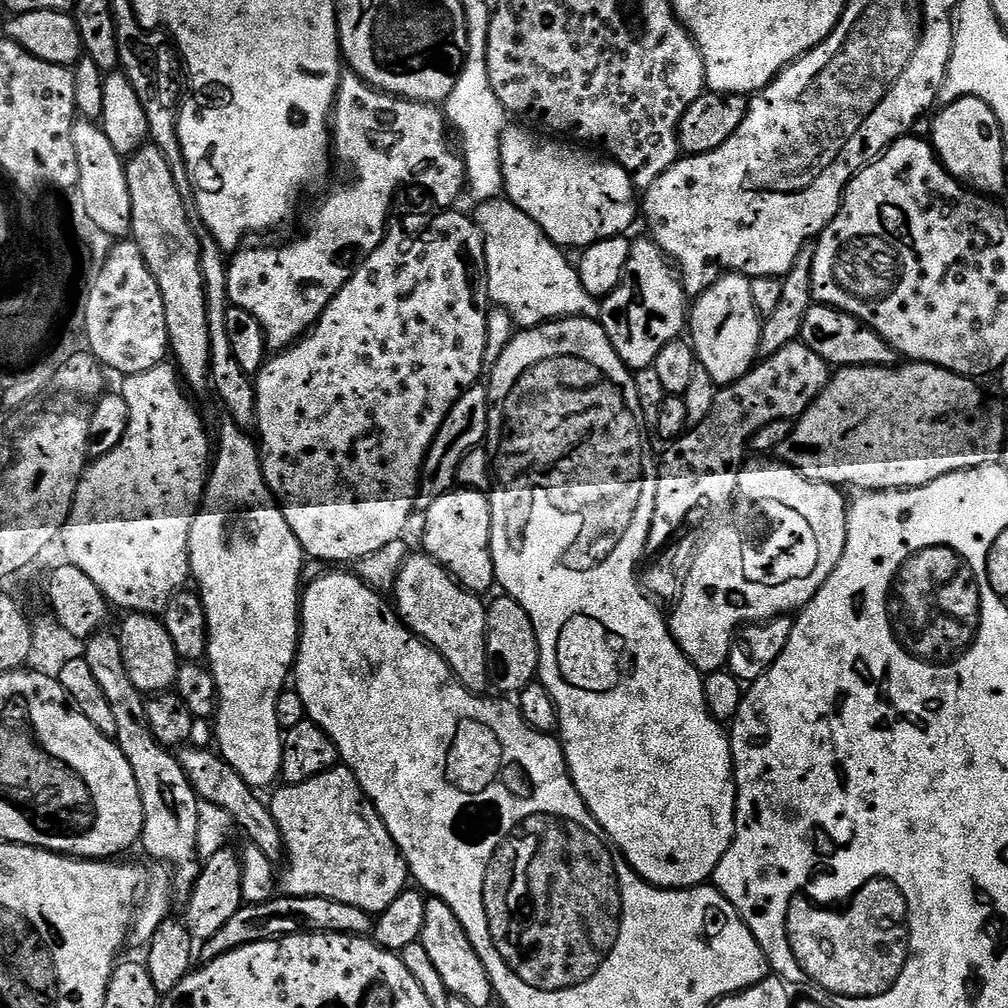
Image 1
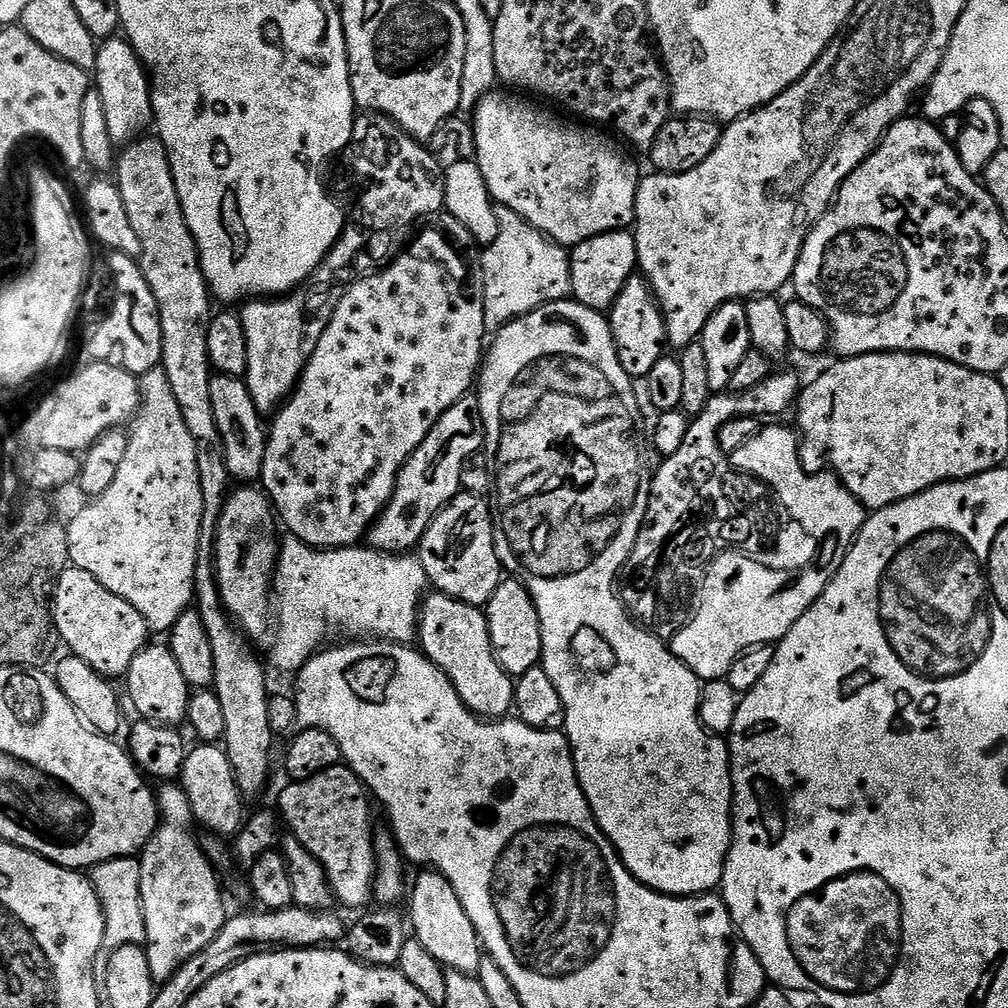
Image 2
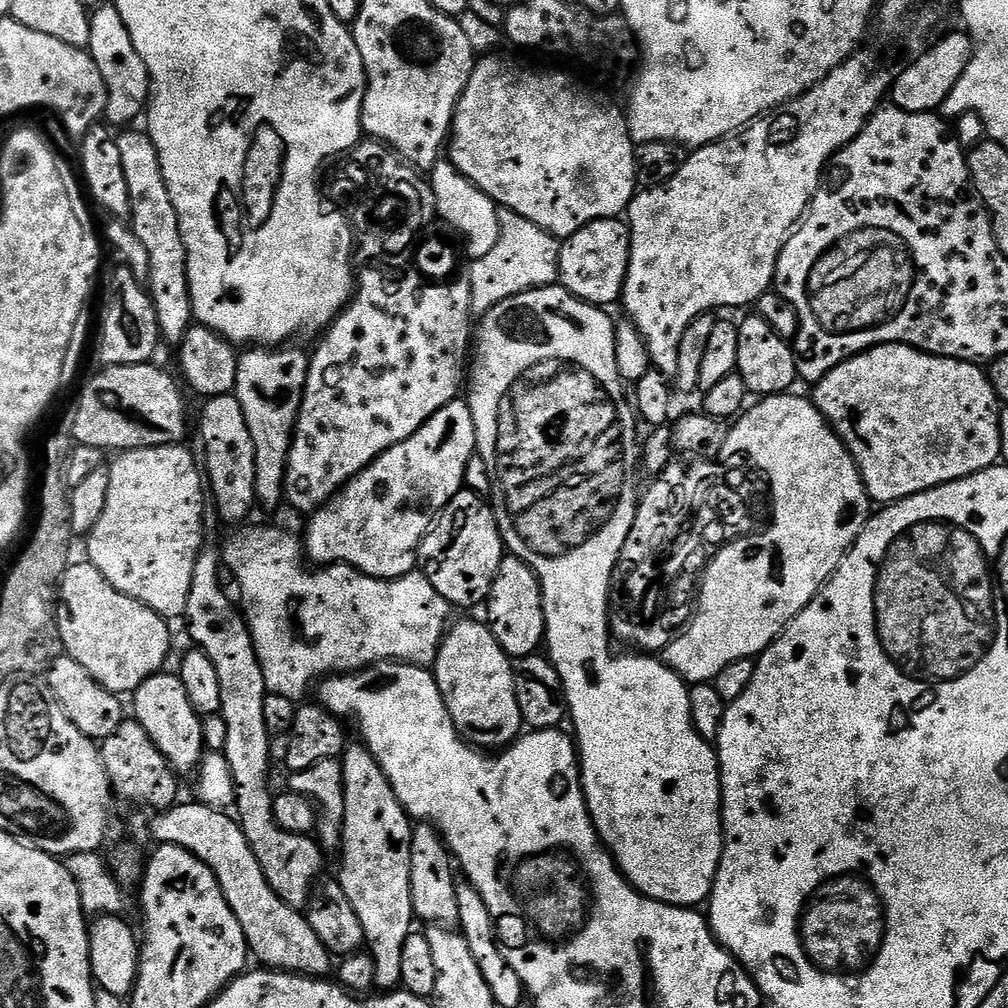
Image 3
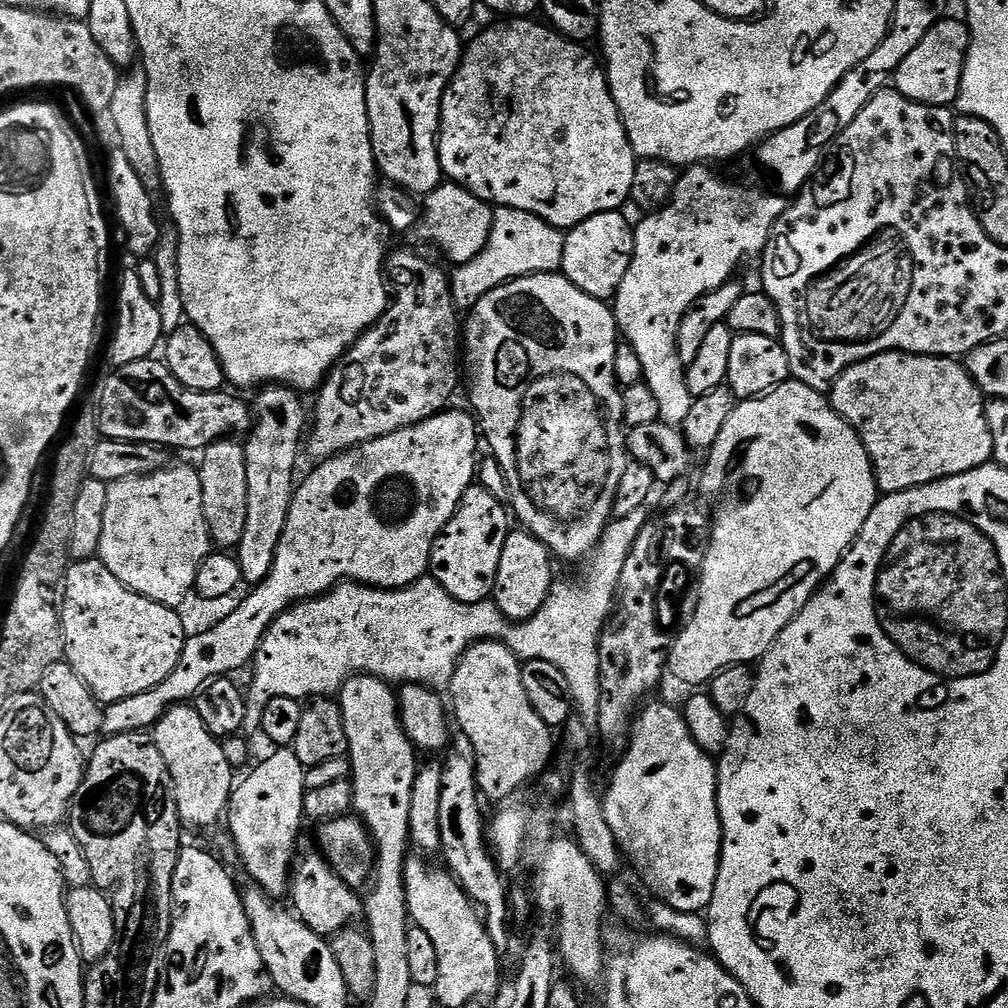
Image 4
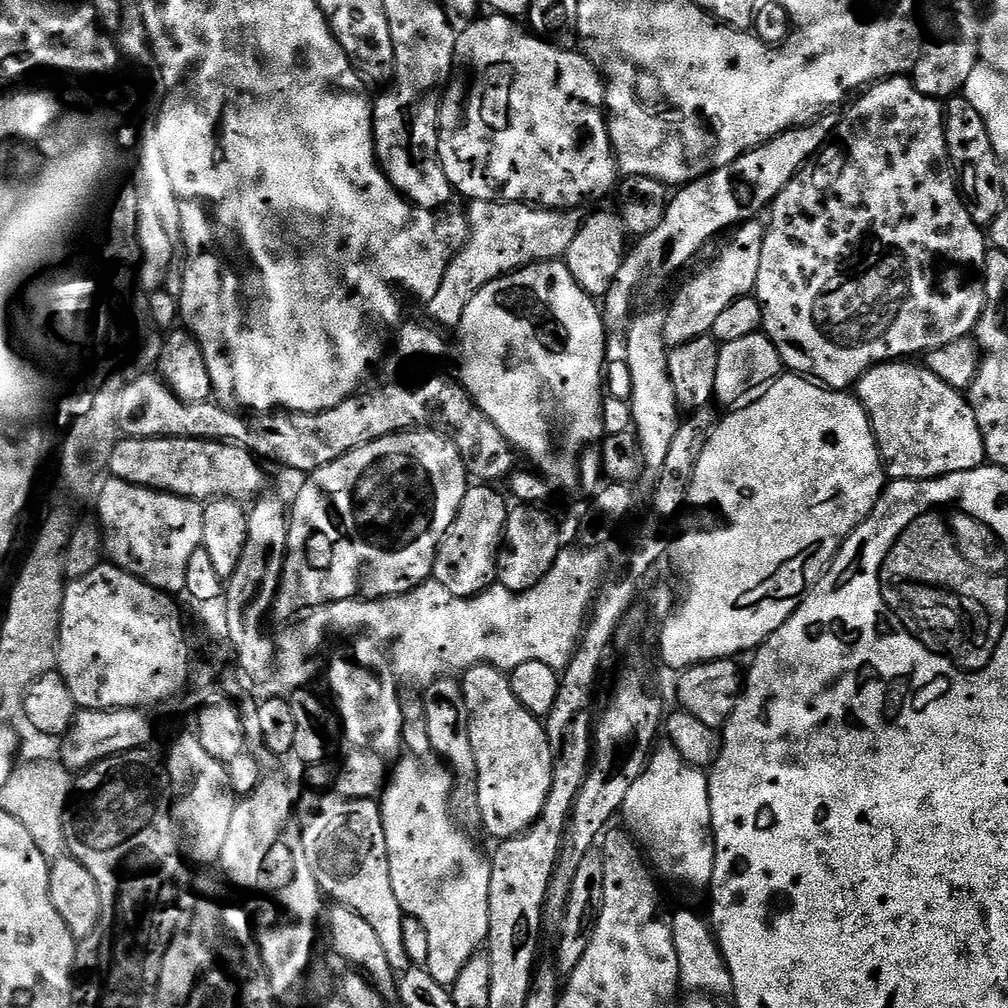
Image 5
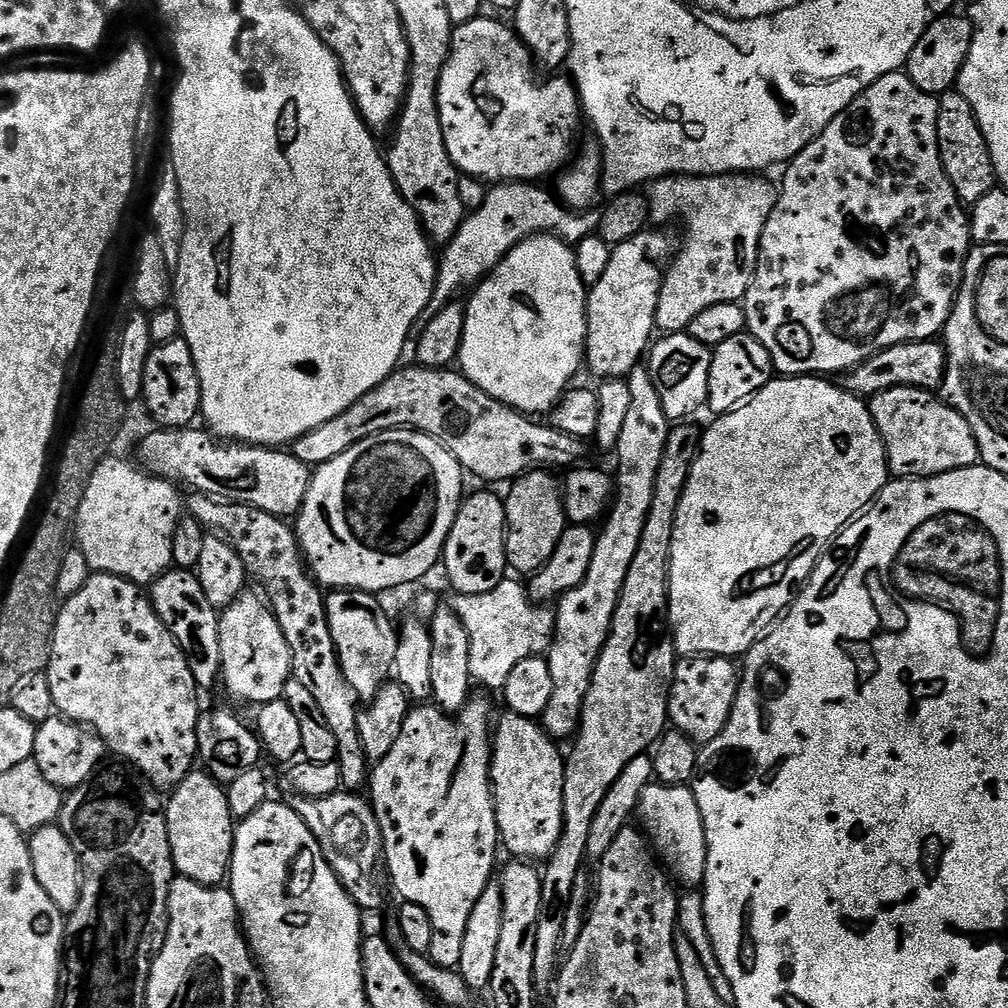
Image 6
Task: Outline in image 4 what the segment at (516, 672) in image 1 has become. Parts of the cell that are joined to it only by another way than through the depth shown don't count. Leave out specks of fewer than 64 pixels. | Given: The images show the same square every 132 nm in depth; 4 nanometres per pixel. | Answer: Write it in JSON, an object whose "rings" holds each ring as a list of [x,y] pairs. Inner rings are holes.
{"rings":[[[523,530],[509,531],[502,546],[502,562],[498,562],[496,585],[492,587],[491,594],[491,599],[507,620],[529,620],[538,614],[538,610],[542,610],[542,602],[546,602],[554,583],[552,564],[554,565],[552,553],[538,538]]]}

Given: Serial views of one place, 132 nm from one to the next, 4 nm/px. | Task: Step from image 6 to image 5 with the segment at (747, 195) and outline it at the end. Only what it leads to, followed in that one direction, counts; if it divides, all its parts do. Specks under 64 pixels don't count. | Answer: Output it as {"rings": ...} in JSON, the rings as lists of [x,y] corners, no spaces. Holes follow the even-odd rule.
{"rings":[[[760,218],[748,220],[746,223],[739,225],[727,237],[729,240],[721,246],[720,256],[714,257],[705,268],[698,269],[673,294],[672,305],[666,308],[666,315],[664,317],[664,341],[668,343],[669,349],[682,346],[699,336],[709,335],[714,326],[714,321],[718,319],[718,314],[722,314],[722,310],[726,310],[726,306],[730,306],[730,302],[734,302],[743,296],[751,296],[755,293],[756,283],[758,282],[758,266],[762,266],[762,242],[764,241],[765,227],[765,221]]]}

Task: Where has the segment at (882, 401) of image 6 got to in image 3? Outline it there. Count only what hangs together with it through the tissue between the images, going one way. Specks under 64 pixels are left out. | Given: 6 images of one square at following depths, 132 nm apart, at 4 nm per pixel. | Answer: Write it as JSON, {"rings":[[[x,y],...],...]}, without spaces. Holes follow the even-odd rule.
{"rings":[[[880,344],[877,348],[870,348],[867,352],[859,352],[857,356],[844,360],[816,383],[814,386],[816,409],[826,417],[836,435],[855,458],[860,476],[864,479],[869,500],[880,506],[894,504],[897,500],[904,500],[919,492],[978,474],[982,470],[993,467],[1001,459],[1000,413],[1002,401],[994,390],[989,373],[985,369],[983,372],[980,368],[983,367],[971,360],[951,360],[945,356],[931,356],[929,352],[919,352],[917,348],[912,348],[909,344]]]}

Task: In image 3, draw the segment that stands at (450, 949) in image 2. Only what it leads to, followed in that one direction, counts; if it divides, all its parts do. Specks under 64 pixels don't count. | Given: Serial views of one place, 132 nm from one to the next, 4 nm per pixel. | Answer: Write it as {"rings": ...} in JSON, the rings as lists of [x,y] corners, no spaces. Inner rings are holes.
{"rings":[[[431,826],[413,827],[410,842],[410,898],[415,919],[425,920],[428,926],[455,925],[458,921],[457,883],[454,857],[444,837]]]}

